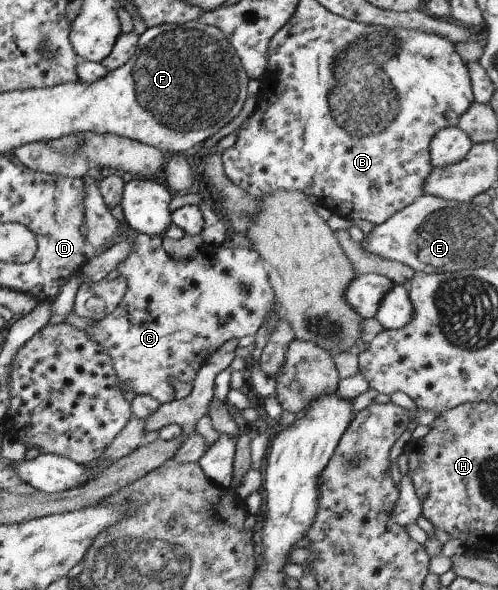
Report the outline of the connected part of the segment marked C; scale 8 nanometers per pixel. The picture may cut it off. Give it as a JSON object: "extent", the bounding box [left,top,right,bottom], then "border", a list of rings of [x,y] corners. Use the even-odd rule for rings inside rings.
{"extent":[82,175,275,405],"border":[[[85,175],[82,181],[86,192],[84,218],[87,224],[85,237],[89,250],[97,244],[119,242],[126,237],[134,241],[132,253],[129,253],[116,268],[127,279],[126,295],[111,314],[97,322],[97,326],[85,330],[111,355],[121,390],[121,386],[129,382],[129,386],[137,395],[150,394],[160,405],[171,402],[175,399],[173,380],[193,382],[199,369],[223,344],[234,338],[254,336],[265,322],[275,298],[264,260],[251,246],[230,249],[213,243],[205,244],[201,251],[190,259],[175,260],[163,248],[163,236],[140,233],[129,226],[122,228],[105,204],[97,181],[89,175]]]}

